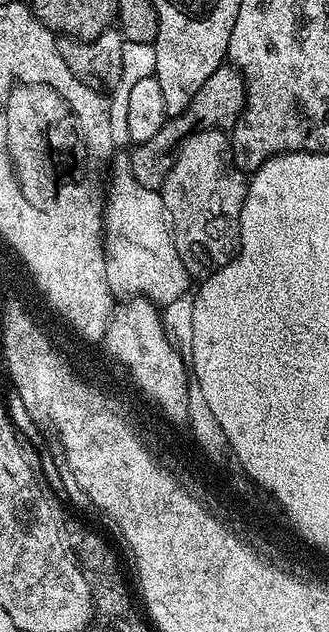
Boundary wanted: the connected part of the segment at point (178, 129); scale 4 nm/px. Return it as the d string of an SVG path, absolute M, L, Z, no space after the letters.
M222 64L215 73L207 76L203 88L195 92L195 100L191 100L189 107L181 114L174 114L151 136L151 140L138 142L132 147L133 155L127 162L128 169L132 170L135 180L150 192L160 191L161 185L173 167L174 155L178 146L200 127L203 130L232 131L233 126L241 119L245 111L245 78L232 64Z

